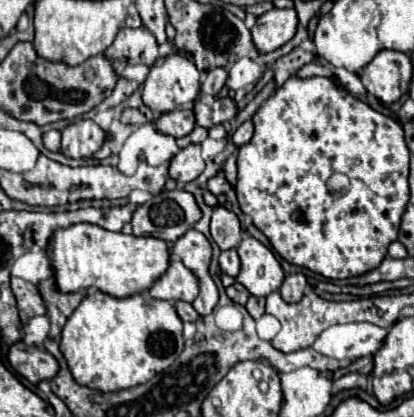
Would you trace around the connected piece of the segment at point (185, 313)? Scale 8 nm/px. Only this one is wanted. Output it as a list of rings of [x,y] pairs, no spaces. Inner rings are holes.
[[[176,302],[174,308],[176,308],[176,312],[178,312],[178,316],[180,316],[182,322],[196,322],[198,320],[198,312],[192,308],[192,304],[188,304],[188,302]]]

